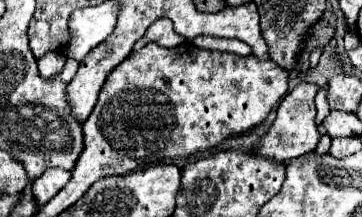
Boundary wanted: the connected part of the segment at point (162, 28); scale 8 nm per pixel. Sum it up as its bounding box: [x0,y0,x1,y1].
[134,18,184,50]

